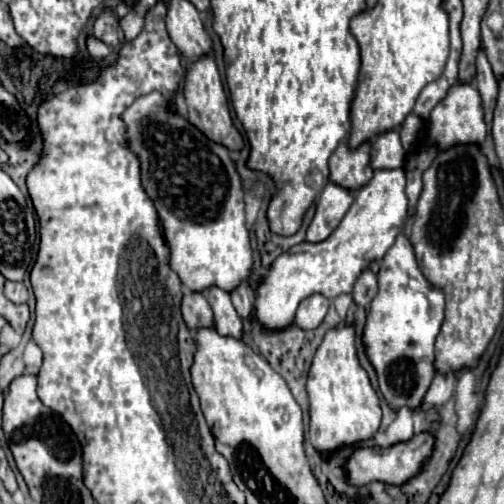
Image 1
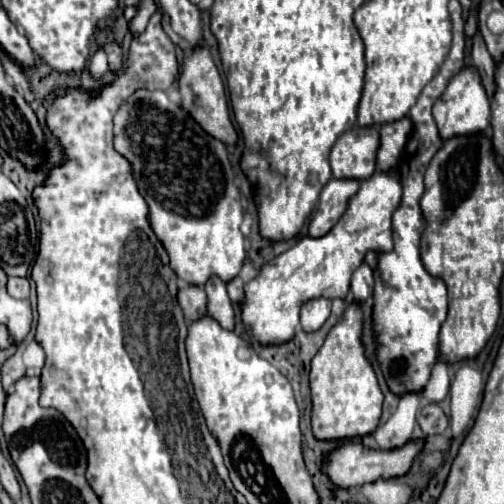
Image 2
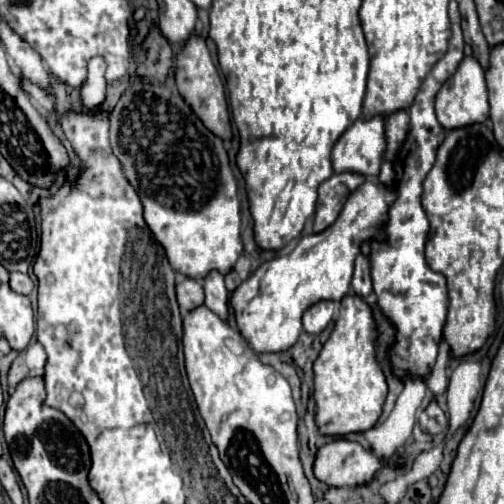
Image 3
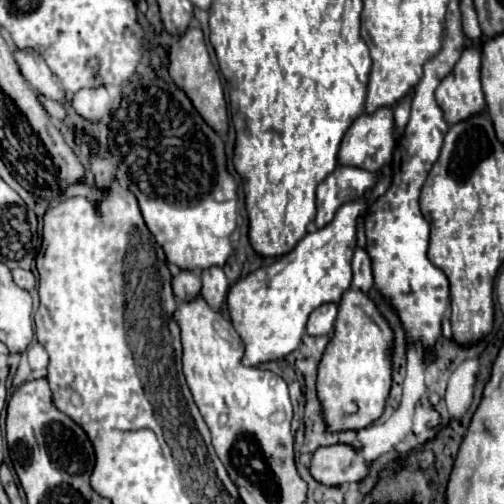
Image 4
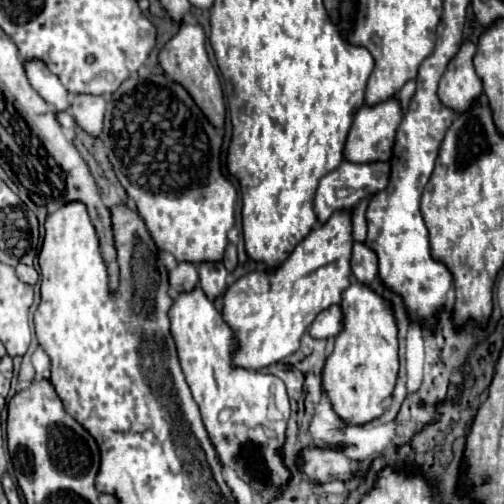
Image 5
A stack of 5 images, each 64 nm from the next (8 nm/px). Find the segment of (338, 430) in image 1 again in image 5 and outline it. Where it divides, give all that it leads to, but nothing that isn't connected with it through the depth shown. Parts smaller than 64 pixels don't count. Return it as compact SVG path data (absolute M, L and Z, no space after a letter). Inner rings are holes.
M356 282L342 294L344 330L336 336L334 350L324 364L324 388L334 412L350 424L366 424L378 418L396 384L398 376L398 328L392 304L370 286Z

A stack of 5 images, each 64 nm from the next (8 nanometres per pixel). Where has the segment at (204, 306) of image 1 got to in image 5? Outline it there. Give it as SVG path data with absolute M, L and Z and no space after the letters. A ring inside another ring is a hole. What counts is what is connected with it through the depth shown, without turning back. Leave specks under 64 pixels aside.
M178 262L170 272L170 286L178 292L188 292L198 284L198 268L192 262Z

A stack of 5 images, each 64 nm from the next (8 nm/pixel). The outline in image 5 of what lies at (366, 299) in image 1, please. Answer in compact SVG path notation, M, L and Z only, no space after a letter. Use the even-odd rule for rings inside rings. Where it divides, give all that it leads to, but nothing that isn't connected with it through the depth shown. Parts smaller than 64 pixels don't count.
M354 242L350 266L352 266L352 272L358 278L358 282L370 284L374 280L374 276L378 274L376 252L372 248L368 248L366 244L362 244L362 242Z

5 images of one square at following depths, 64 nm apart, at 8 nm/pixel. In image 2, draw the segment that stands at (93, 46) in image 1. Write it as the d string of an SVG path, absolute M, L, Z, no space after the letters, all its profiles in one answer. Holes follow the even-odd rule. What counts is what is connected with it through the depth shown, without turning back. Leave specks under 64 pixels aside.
M96 50L90 64L88 64L88 72L92 80L100 80L106 72L108 72L108 62L106 62L106 54L104 50Z

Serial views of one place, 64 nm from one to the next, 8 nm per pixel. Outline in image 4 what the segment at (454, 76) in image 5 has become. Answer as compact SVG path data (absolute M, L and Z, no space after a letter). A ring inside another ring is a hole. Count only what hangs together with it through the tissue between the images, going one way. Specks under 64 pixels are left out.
M466 48L452 72L440 82L436 102L444 110L448 124L456 124L484 108L480 86L480 52Z

